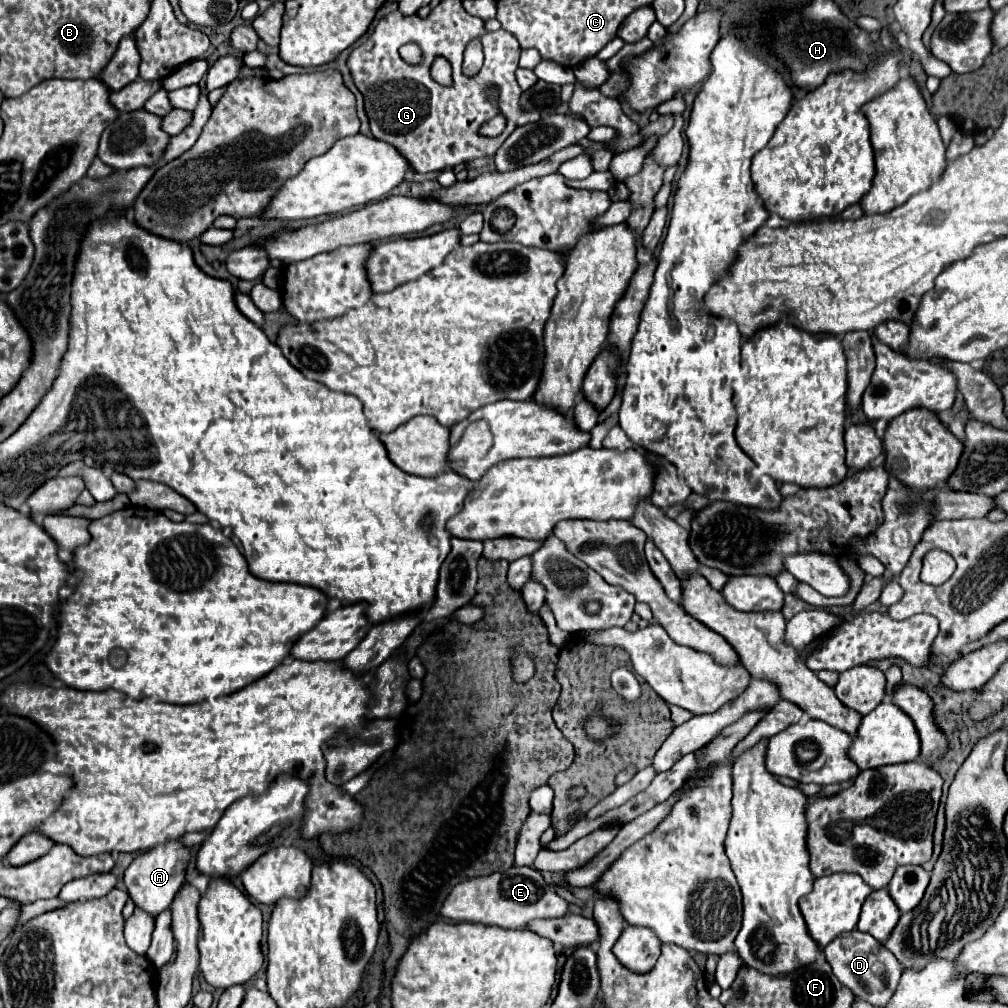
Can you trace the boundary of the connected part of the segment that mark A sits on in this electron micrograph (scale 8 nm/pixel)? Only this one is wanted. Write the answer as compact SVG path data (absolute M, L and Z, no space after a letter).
M182 838L166 840L164 844L158 844L152 850L140 854L124 872L124 884L134 904L148 910L150 916L158 916L162 910L166 910L184 882L184 874L190 858L192 858L190 848L182 844Z

